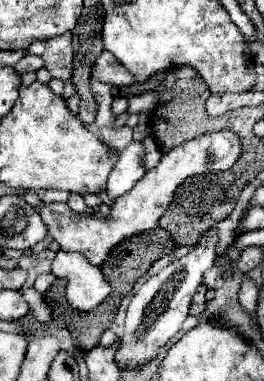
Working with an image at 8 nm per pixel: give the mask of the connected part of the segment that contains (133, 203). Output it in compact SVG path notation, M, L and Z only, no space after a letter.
M230 130L212 132L212 134L200 136L196 140L190 140L166 152L156 168L146 172L146 176L126 196L120 196L114 202L112 212L106 218L96 218L90 214L76 214L70 210L66 202L42 202L40 206L36 206L36 210L40 212L48 228L48 234L60 244L62 250L80 252L92 264L100 266L118 242L122 242L128 236L134 236L134 234L140 234L140 232L146 232L158 226L158 218L162 216L164 208L170 206L174 190L188 176L212 172L212 170L228 170L238 160L238 156L240 156L240 140L234 132Z

